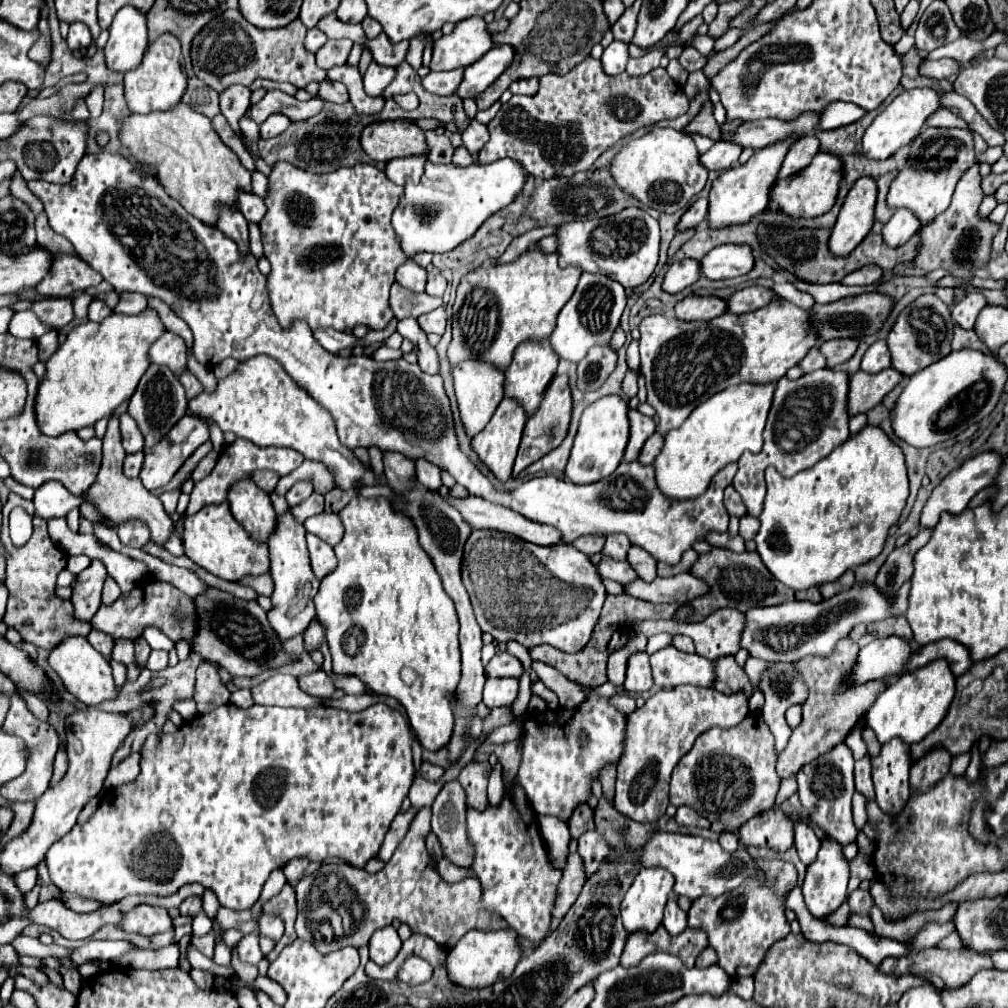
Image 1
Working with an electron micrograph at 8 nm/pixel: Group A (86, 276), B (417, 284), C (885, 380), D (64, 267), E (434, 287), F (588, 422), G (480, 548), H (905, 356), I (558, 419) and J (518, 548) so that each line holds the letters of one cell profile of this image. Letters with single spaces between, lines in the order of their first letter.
A D
B
C
E
F
G J
H
I

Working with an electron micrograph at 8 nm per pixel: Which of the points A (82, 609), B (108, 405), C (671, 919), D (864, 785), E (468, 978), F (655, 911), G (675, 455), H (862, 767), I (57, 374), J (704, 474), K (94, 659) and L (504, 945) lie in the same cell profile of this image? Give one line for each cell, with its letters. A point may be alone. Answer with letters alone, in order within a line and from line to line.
A
B I
C
D H
E L
F
G J
K

